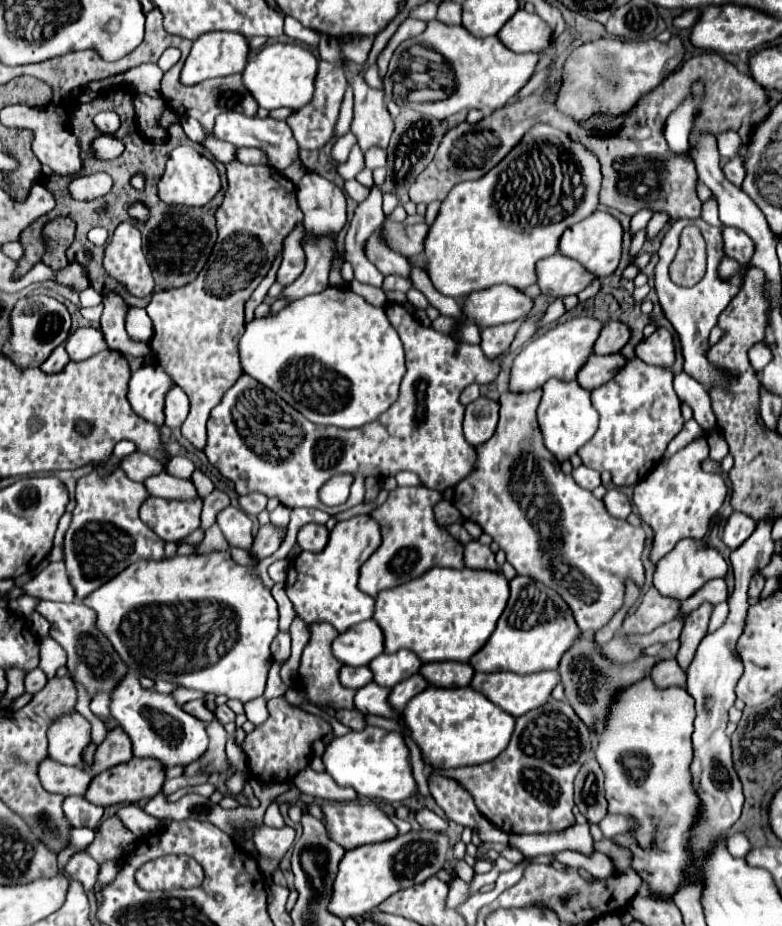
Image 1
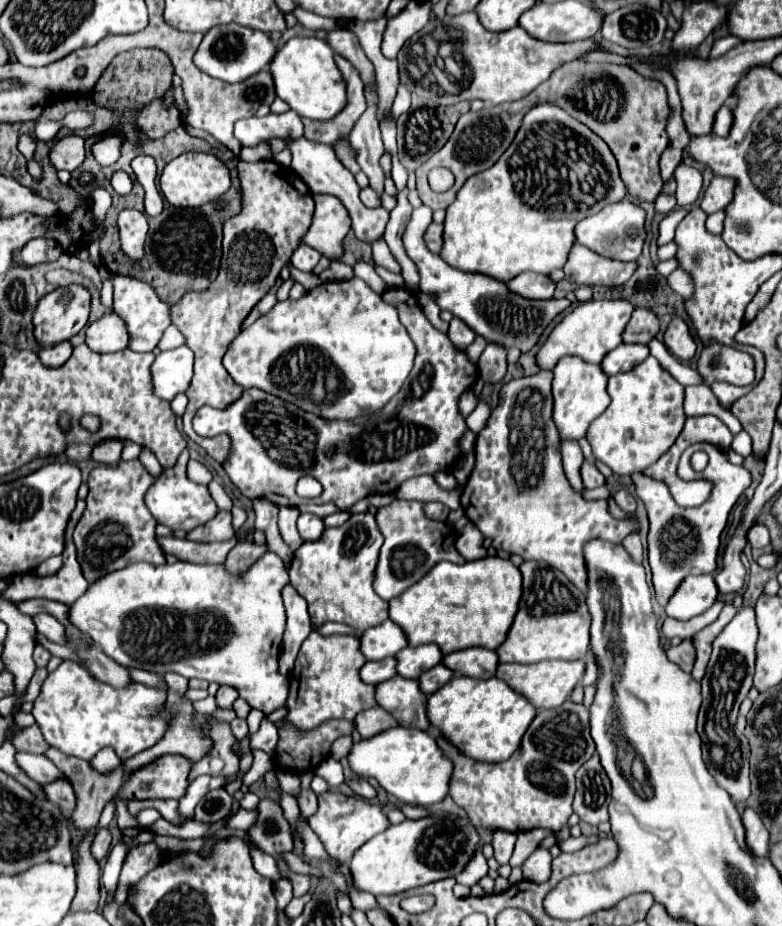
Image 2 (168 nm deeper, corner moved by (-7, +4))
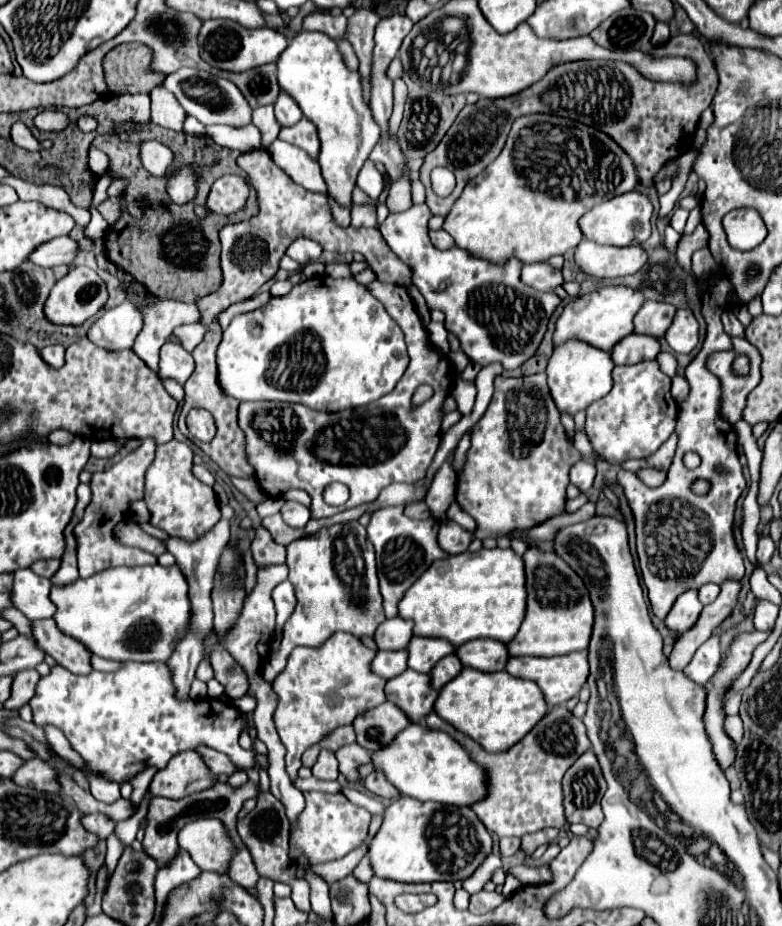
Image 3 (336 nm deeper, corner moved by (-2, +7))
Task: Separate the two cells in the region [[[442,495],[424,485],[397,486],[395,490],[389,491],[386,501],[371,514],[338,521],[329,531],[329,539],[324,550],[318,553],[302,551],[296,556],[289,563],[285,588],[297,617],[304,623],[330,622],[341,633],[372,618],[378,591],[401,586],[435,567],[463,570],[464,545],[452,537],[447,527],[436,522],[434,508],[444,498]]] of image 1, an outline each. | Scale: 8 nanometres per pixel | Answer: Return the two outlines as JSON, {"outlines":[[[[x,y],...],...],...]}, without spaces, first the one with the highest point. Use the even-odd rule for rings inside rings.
{"outlines":[[[[397,486],[389,491],[388,498],[371,515],[380,524],[382,543],[361,566],[358,589],[375,597],[380,590],[401,586],[419,578],[435,567],[463,570],[464,545],[452,537],[449,529],[436,522],[434,508],[444,498],[443,494],[419,486]]],[[[371,514],[341,520],[329,531],[326,548],[318,553],[302,551],[287,569],[286,593],[297,617],[304,623],[330,622],[339,633],[372,618],[375,597],[358,589],[361,566],[382,543],[380,524]]]]}

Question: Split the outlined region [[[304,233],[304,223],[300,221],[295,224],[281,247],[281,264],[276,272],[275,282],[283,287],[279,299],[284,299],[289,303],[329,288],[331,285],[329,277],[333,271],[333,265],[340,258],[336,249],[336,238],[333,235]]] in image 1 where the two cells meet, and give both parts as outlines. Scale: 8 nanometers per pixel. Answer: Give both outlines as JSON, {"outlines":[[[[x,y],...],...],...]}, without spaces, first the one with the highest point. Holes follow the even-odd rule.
{"outlines":[[[[300,221],[295,224],[290,235],[283,241],[281,264],[275,278],[275,282],[280,287],[289,286],[295,278],[298,278],[298,275],[302,274],[303,267],[305,267],[305,252],[302,245],[304,233],[304,223]]],[[[304,234],[305,267],[294,282],[283,287],[279,299],[291,303],[329,288],[333,265],[340,258],[335,241],[333,235]]]]}

